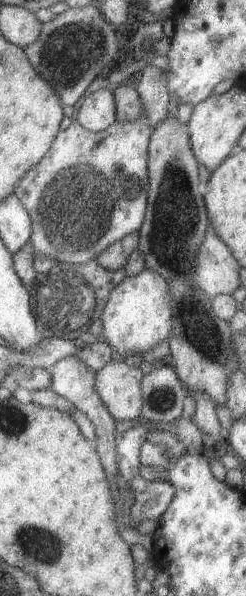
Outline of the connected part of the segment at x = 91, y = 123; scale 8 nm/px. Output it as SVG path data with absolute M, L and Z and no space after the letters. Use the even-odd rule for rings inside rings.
M99 89L85 98L76 120L87 130L99 132L107 130L117 120L116 110L114 93Z

